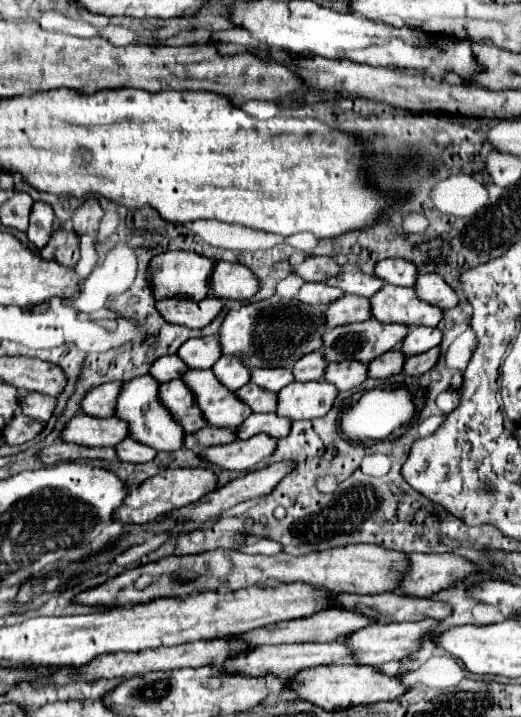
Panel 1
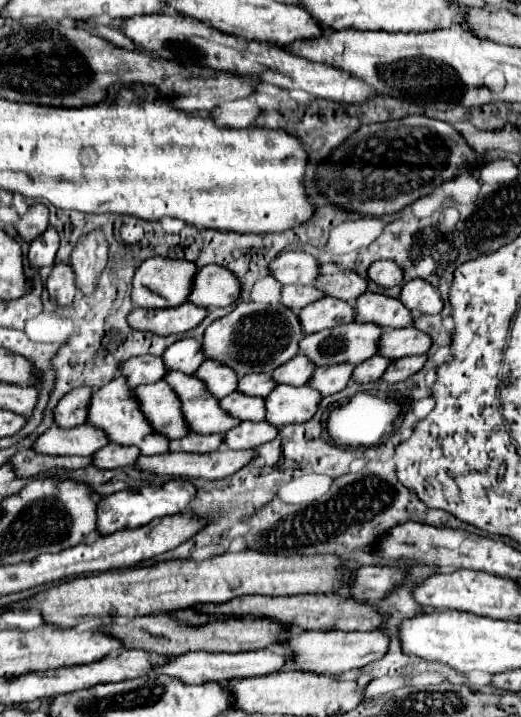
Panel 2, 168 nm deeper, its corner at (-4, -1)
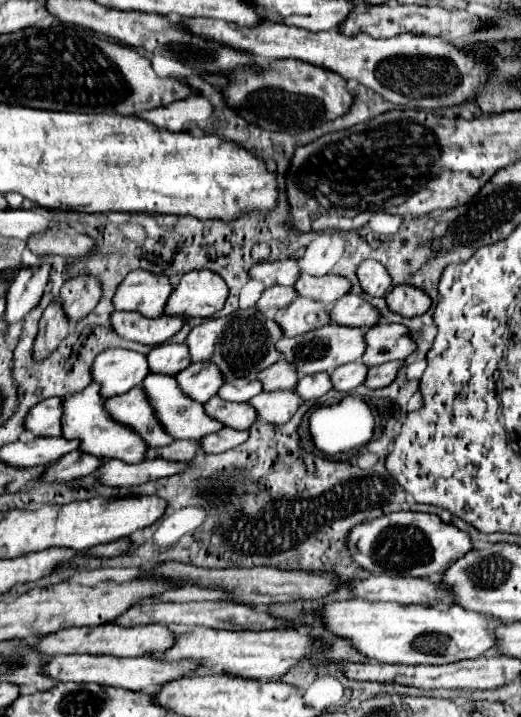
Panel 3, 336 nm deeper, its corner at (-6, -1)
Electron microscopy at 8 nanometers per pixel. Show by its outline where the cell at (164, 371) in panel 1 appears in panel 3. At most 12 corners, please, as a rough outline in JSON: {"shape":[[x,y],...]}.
{"shape":[[103,350],[91,364],[101,396],[139,386],[149,374],[143,354]]}

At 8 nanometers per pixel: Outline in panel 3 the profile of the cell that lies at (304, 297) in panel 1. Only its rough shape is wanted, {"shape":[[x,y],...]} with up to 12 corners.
{"shape":[[289,286],[263,290],[257,300],[259,312],[281,310],[297,298]]}

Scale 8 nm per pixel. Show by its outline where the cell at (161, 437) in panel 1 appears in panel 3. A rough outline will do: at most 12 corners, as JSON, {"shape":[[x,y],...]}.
{"shape":[[99,384],[63,398],[61,436],[101,460],[147,448],[101,408]]}

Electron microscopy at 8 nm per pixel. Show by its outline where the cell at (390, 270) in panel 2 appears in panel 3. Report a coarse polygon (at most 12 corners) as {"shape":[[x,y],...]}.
{"shape":[[375,260],[357,268],[363,292],[385,296],[389,274]]}

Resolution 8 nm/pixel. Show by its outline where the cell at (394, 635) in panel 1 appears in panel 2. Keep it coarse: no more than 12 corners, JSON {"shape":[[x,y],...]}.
{"shape":[[299,632],[287,646],[299,670],[343,674],[387,654],[375,632]]}

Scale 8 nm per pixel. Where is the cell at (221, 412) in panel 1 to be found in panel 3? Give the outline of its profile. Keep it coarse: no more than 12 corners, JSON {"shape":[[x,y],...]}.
{"shape":[[147,374],[141,388],[163,430],[201,440],[221,430],[171,376]]}

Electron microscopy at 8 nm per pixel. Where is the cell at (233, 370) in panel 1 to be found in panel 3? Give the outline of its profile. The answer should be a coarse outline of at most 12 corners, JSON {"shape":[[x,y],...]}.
{"shape":[[209,362],[177,372],[183,394],[201,404],[217,394],[221,372]]}

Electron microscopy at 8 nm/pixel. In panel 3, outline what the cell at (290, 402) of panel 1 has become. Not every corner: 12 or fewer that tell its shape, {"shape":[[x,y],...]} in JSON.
{"shape":[[261,392],[249,404],[263,422],[287,422],[295,392]]}

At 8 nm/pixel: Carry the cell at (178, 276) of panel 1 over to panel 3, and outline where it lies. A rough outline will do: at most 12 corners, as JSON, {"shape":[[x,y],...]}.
{"shape":[[133,270],[117,286],[115,310],[163,314],[165,276]]}

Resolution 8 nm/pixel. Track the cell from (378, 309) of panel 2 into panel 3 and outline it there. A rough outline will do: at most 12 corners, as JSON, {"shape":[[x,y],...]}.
{"shape":[[343,296],[331,310],[331,324],[369,328],[379,312],[361,296]]}

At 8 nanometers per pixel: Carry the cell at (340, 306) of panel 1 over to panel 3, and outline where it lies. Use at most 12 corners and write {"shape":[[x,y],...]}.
{"shape":[[297,298],[275,314],[283,336],[331,320],[323,304]]}

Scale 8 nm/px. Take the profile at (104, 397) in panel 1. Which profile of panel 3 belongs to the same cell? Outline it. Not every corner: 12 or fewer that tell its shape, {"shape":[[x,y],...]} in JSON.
{"shape":[[61,398],[37,402],[23,420],[31,434],[59,436]]}

